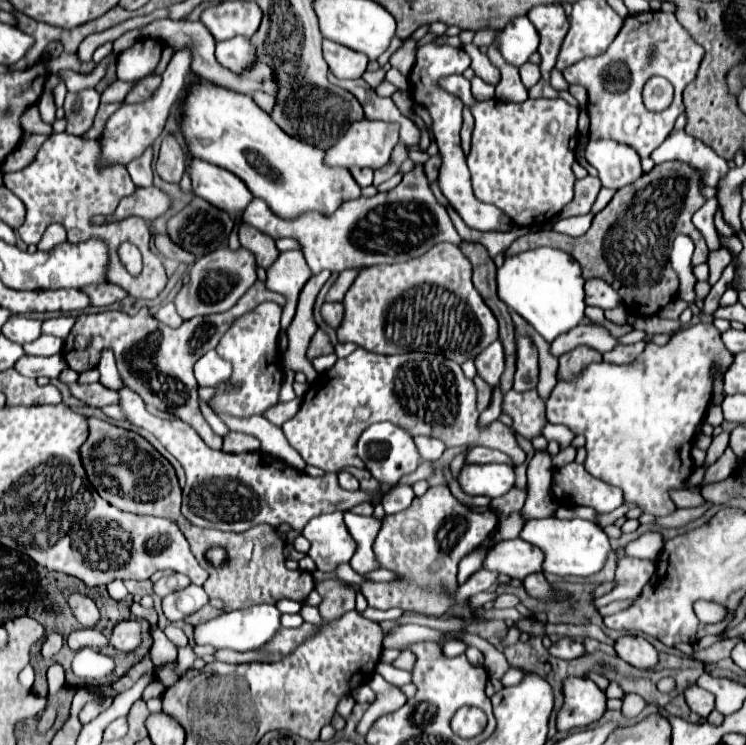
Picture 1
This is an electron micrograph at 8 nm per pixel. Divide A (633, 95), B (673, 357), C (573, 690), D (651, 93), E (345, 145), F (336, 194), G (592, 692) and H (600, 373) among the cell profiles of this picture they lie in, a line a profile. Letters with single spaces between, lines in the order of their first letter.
A
B H
C G
D
E
F

